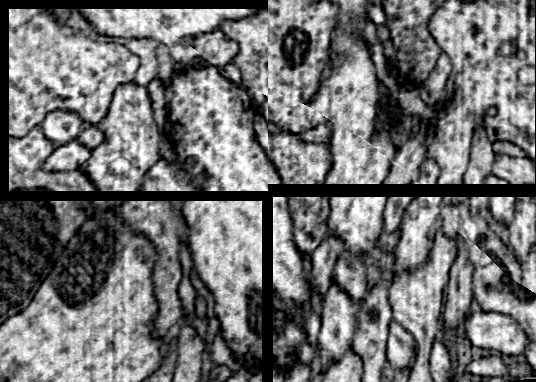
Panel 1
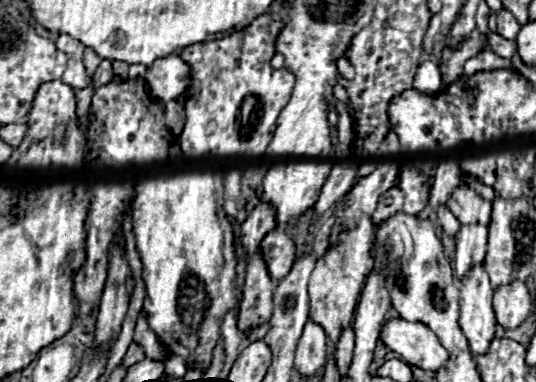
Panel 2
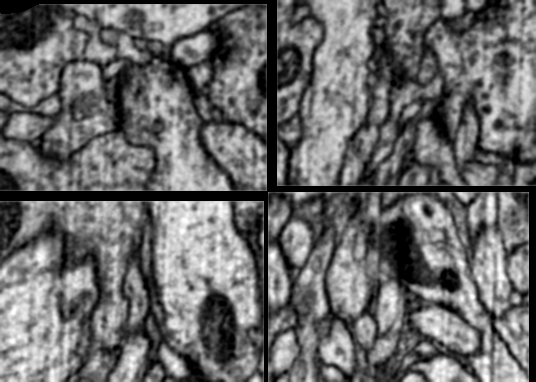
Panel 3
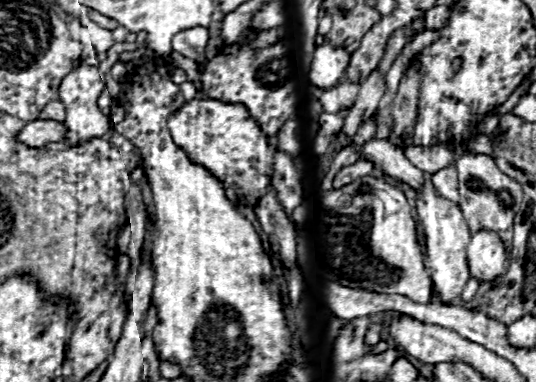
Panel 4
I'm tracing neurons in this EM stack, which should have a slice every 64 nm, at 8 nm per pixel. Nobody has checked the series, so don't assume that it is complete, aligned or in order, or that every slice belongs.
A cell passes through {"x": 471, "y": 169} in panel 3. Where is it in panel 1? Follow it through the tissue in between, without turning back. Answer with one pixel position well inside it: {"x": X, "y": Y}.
{"x": 519, "y": 171}

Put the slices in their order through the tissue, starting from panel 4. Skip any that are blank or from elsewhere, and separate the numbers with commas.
4, 3, 2, 1

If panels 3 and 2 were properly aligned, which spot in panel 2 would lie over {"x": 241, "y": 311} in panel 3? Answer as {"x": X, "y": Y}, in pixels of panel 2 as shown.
{"x": 220, "y": 303}

